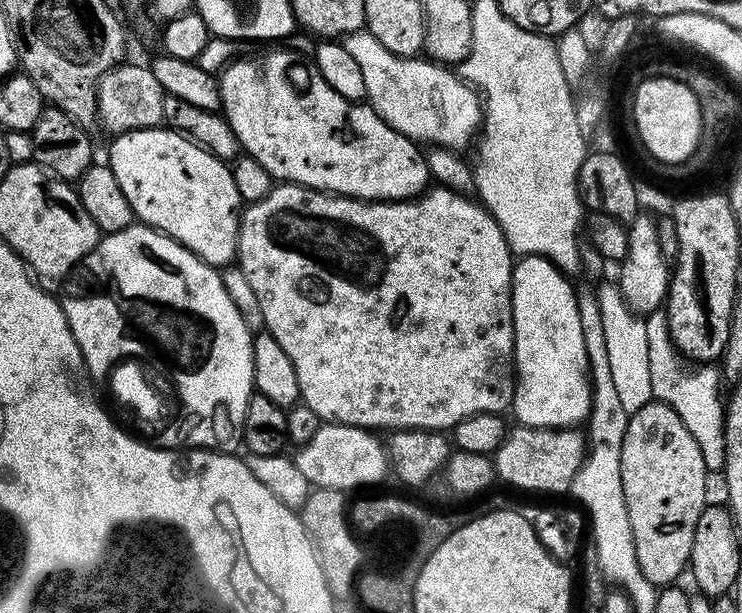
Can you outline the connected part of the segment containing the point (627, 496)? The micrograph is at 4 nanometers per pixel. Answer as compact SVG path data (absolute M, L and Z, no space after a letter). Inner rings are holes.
M653 402L629 415L625 441L622 442L621 476L622 494L630 514L630 530L634 534L634 550L642 574L657 586L668 586L679 581L676 579L683 572L685 575L690 564L694 526L698 526L698 518L709 499L710 473L702 458L702 450L698 450L698 442L694 442L694 434L686 430L679 412L671 403Z

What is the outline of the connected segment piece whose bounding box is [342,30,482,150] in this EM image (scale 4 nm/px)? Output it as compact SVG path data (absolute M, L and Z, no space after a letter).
M367 30L351 32L343 37L342 43L362 70L367 103L403 136L424 146L464 150L462 148L471 142L472 135L474 140L481 131L481 93L451 67L428 58L395 56Z

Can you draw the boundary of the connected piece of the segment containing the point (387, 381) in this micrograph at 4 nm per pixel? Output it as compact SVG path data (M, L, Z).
M287 182L277 183L261 200L249 203L243 209L240 218L240 233L236 243L236 255L238 267L242 274L250 282L254 289L254 295L262 306L262 318L267 335L272 336L286 350L290 362L294 362L294 374L298 374L298 390L303 407L314 410L321 422L329 424L345 424L355 428L388 428L387 430L407 430L410 428L423 428L425 430L452 430L458 422L462 422L471 416L477 416L483 412L503 413L512 403L514 395L514 353L516 350L516 339L514 338L514 326L512 325L512 270L514 267L514 253L509 248L500 223L493 218L491 212L484 207L483 203L477 202L473 197L463 196L449 188L432 186L423 194L410 200L393 200L391 202L369 202L366 200L354 200L350 196L334 196L331 192L319 192L316 188L303 188L300 184Z

